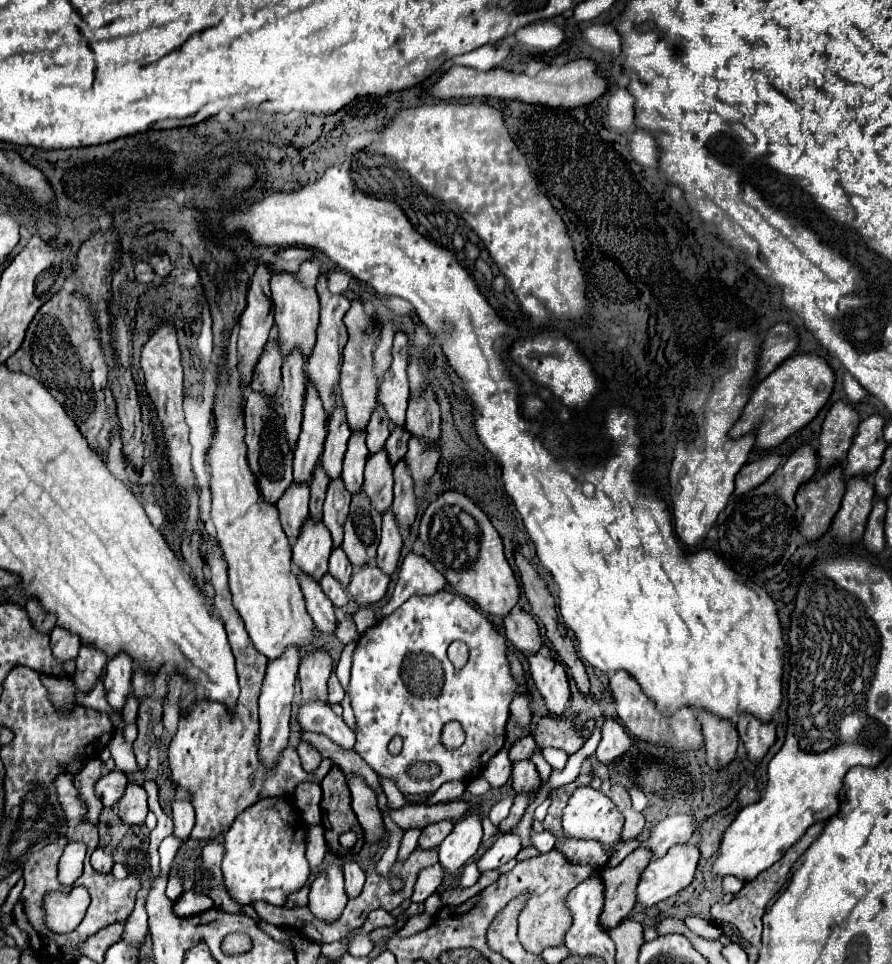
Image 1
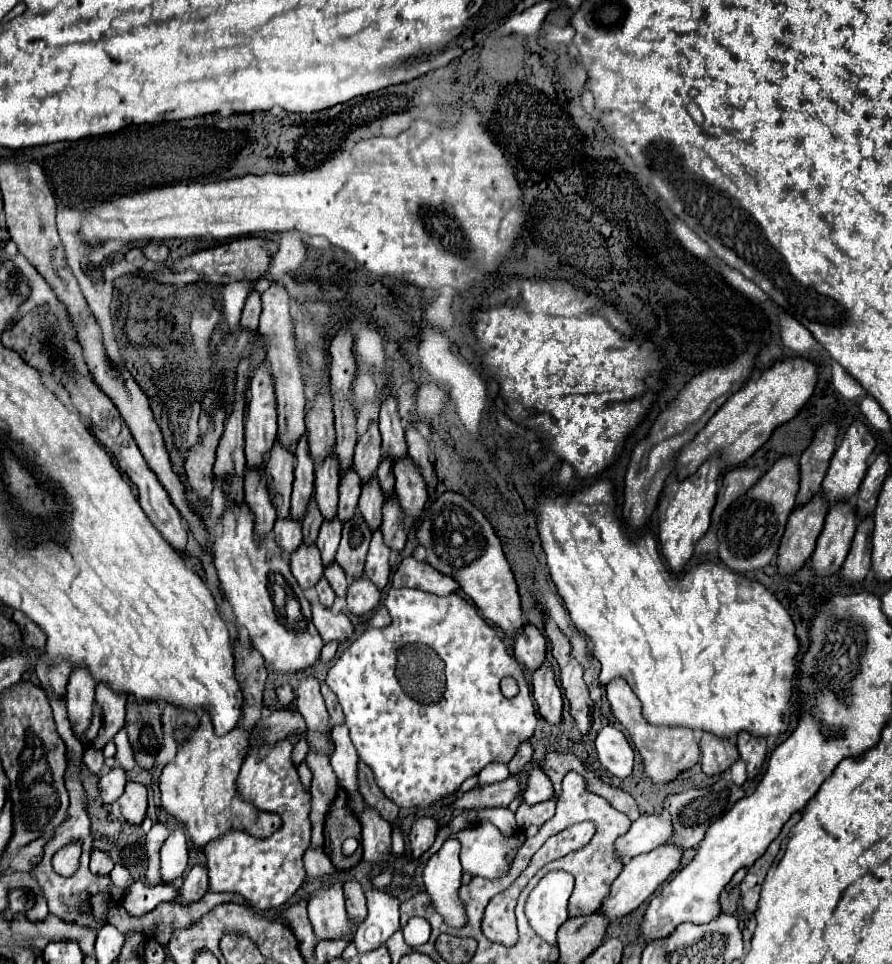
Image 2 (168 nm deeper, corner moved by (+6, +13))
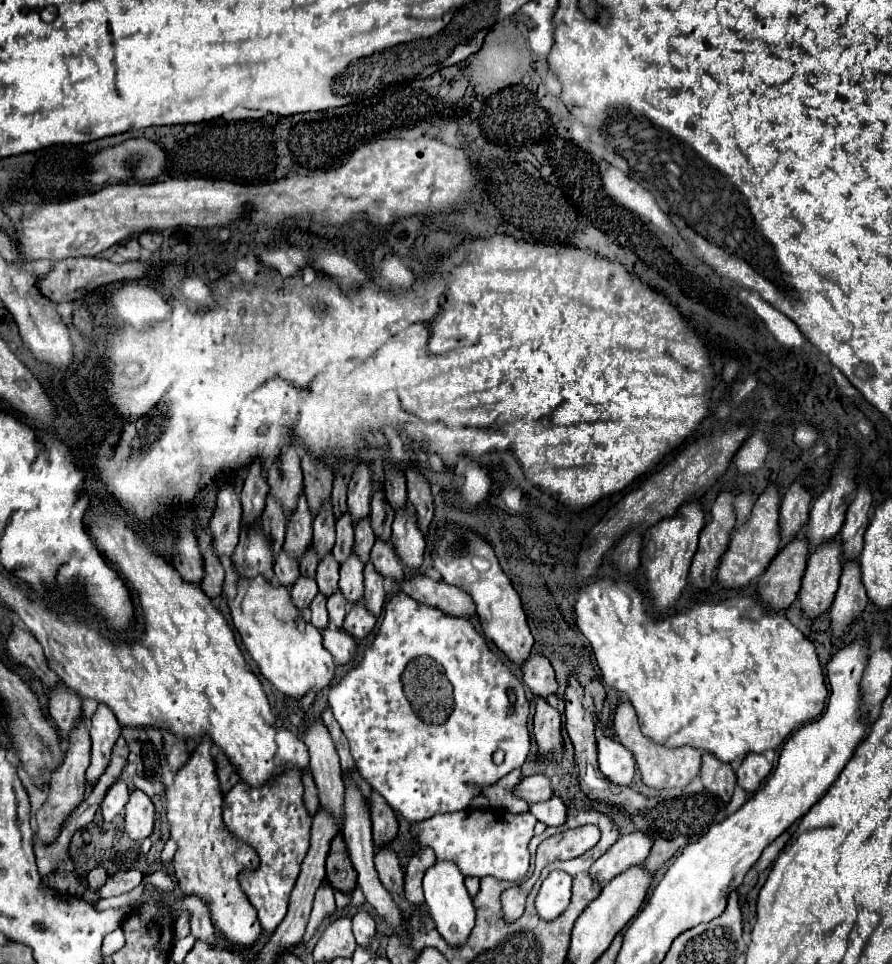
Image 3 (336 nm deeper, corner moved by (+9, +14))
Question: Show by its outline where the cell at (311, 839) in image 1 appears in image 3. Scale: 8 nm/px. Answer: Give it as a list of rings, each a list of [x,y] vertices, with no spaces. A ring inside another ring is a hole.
[[[322,884],[316,892],[316,898],[314,898],[314,906],[312,906],[312,914],[310,914],[310,922],[308,922],[308,928],[306,928],[306,934],[302,938],[302,944],[306,946],[312,936],[316,934],[318,926],[322,924],[322,920],[330,918],[334,914],[334,888],[330,884]]]

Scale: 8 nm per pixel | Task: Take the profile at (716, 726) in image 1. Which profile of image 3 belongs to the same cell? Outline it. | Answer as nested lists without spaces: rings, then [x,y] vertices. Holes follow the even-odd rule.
[[[704,752],[700,780],[702,780],[702,786],[710,794],[716,794],[720,800],[730,802],[734,786],[736,786],[736,774],[734,774],[732,764],[724,764],[724,762],[716,760],[712,754]]]

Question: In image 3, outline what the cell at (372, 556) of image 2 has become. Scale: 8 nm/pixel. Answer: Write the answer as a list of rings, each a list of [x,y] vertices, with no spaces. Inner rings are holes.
[[[368,562],[364,568],[364,584],[366,584],[366,592],[364,592],[364,606],[368,608],[368,612],[372,612],[374,616],[380,616],[382,606],[384,606],[384,586],[382,586],[382,578],[380,574],[374,570],[374,566]]]

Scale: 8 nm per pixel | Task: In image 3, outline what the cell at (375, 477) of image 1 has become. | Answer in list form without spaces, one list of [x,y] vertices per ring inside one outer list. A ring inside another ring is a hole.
[[[370,518],[360,520],[360,526],[356,526],[356,542],[354,542],[354,552],[360,556],[362,564],[368,564],[370,560],[370,550],[372,544],[376,542],[374,532],[370,528]]]

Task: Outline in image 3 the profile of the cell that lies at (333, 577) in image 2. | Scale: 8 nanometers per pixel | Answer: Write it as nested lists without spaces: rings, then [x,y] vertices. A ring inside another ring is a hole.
[[[336,592],[332,598],[328,598],[328,616],[330,616],[330,624],[334,624],[336,628],[342,628],[344,624],[344,618],[348,614],[348,606],[346,606],[346,600],[340,592]]]

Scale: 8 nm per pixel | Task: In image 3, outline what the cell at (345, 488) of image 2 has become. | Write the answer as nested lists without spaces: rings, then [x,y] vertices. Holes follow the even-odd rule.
[[[344,514],[338,522],[336,522],[336,544],[334,544],[334,558],[338,564],[342,564],[344,560],[348,560],[348,556],[352,554],[352,546],[354,546],[354,530],[352,530],[352,520],[350,514]]]

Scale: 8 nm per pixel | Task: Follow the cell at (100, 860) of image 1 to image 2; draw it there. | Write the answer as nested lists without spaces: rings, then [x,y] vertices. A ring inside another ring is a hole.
[[[93,849],[91,851],[91,871],[93,873],[99,873],[99,875],[109,875],[111,869],[113,869],[113,861],[111,857],[105,853],[105,851],[99,851],[99,849]]]

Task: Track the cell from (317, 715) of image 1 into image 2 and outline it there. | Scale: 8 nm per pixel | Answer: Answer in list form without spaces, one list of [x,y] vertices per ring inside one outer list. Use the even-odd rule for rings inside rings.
[[[335,725],[333,727],[333,743],[335,743],[335,753],[331,755],[331,767],[339,779],[339,785],[347,791],[349,795],[349,805],[355,815],[361,813],[363,809],[363,797],[357,793],[357,751],[349,739],[347,725]]]

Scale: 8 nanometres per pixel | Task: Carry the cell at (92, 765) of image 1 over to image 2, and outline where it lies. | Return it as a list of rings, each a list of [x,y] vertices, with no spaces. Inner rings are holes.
[[[87,745],[87,749],[85,749],[85,765],[87,765],[87,769],[89,769],[93,775],[99,775],[99,773],[101,773],[103,761],[105,761],[103,753],[101,753],[99,749]]]

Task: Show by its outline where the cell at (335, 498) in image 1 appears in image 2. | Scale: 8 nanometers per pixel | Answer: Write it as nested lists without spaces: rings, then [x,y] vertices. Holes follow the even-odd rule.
[[[339,517],[331,519],[331,523],[323,521],[321,531],[319,531],[319,539],[317,539],[317,547],[321,551],[323,565],[329,565],[329,563],[335,561],[335,551],[337,551],[339,539],[341,539],[341,523],[339,523]]]

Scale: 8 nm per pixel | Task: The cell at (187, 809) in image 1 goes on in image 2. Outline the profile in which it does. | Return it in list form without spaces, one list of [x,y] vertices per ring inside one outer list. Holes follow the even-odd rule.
[[[181,823],[173,827],[169,837],[161,847],[161,879],[171,883],[183,875],[187,867],[187,839],[183,835]]]

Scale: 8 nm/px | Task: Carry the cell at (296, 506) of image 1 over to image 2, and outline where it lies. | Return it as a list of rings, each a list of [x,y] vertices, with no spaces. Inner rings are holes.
[[[291,515],[285,517],[285,519],[277,519],[275,521],[273,535],[275,535],[279,547],[283,549],[285,559],[289,559],[291,551],[295,551],[301,545],[301,541],[303,541],[301,523],[295,523],[295,519],[291,519]]]

